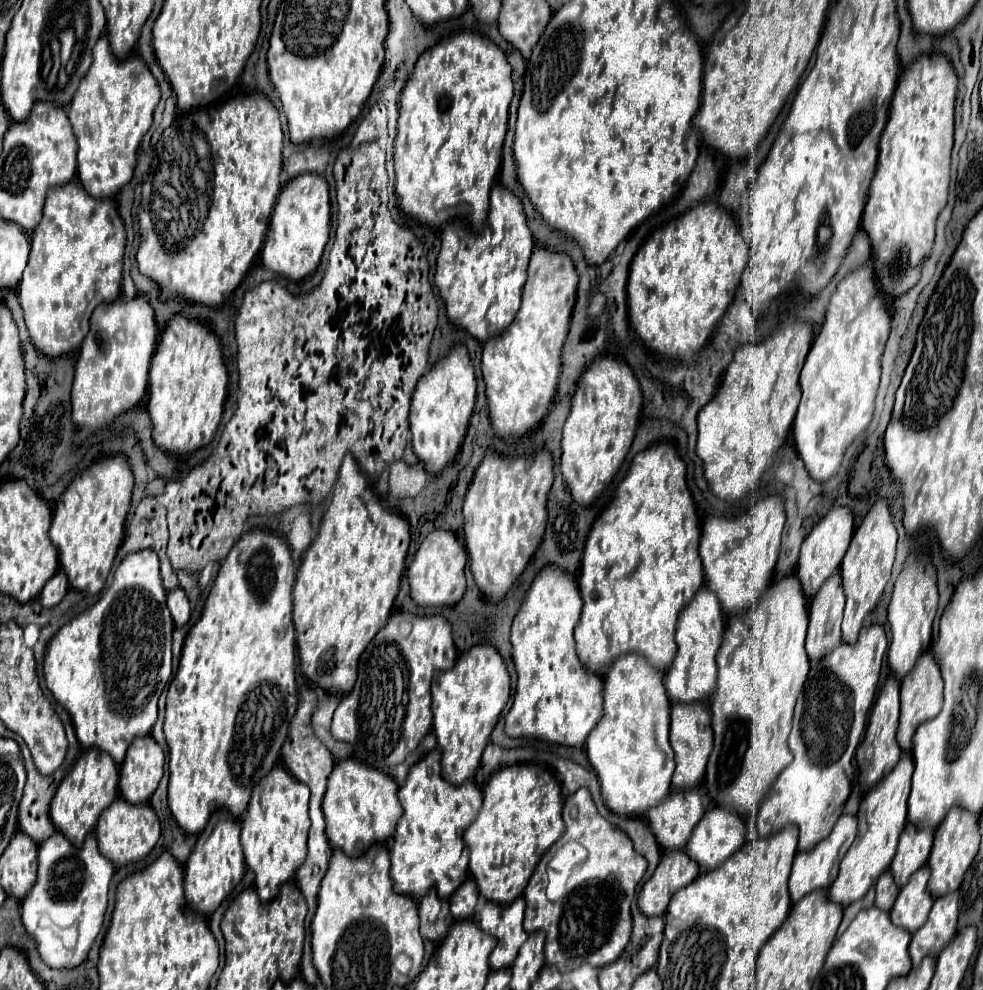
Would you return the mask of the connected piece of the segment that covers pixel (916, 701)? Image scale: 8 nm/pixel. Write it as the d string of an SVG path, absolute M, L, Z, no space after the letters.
M928 651L926 655L922 655L922 659L918 659L914 671L910 671L910 675L906 675L906 679L902 679L902 687L900 687L900 727L898 727L898 743L904 751L912 749L912 735L916 731L916 727L924 721L930 721L932 717L936 717L940 713L942 707L942 677L940 677L940 665L934 657L932 651Z

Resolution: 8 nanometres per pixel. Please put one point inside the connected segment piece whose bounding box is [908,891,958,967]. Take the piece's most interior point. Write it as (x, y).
(941, 926)

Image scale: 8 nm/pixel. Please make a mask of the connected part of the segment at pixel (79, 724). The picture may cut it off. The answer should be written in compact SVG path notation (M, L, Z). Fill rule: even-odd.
M150 549L134 551L118 565L112 585L92 607L58 629L44 651L44 681L56 701L70 713L82 747L98 747L116 763L124 761L134 737L148 735L158 717L158 697L172 675L172 631L174 621L166 607L160 561Z

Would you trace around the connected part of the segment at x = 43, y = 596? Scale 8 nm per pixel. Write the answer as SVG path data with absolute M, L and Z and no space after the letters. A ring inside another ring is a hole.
M60 569L60 571L56 571L56 575L44 585L44 589L42 589L42 593L40 593L40 603L42 603L44 607L54 607L54 605L58 605L58 603L62 601L62 597L66 595L66 591L68 591L68 579L66 579L64 571Z

